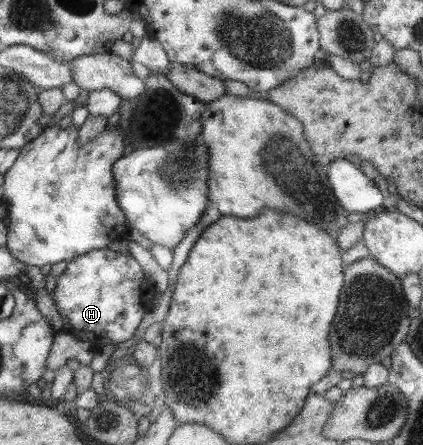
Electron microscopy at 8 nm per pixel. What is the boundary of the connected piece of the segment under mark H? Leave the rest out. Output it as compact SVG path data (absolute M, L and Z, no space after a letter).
M105 247L70 260L51 296L61 321L69 324L66 332L93 346L115 346L133 336L143 315L153 308L155 294L152 283L145 280L140 264L131 255Z

